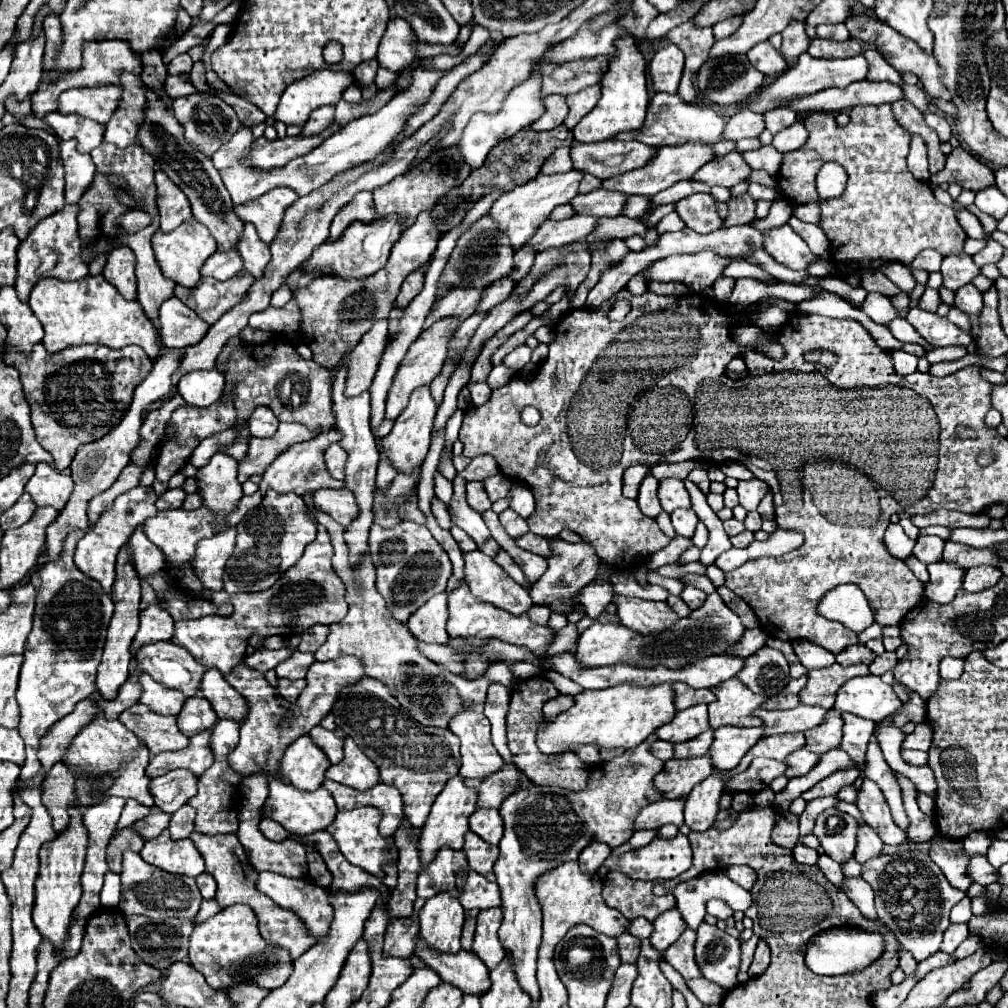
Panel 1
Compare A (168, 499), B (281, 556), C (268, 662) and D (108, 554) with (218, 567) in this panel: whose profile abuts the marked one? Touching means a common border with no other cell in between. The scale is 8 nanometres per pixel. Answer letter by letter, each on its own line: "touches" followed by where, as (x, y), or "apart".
A: apart
B: touches (229, 556)
C: apart
D: apart

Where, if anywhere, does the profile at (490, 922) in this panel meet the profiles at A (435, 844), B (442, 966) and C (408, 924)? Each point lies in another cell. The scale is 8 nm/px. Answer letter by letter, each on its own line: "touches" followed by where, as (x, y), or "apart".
A: apart
B: touches (480, 959)
C: apart

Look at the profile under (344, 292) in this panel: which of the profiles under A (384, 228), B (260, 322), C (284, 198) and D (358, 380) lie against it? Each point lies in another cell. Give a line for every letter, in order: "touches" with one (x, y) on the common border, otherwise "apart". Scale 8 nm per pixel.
A: touches (376, 271)
B: touches (301, 317)
C: apart
D: touches (367, 332)

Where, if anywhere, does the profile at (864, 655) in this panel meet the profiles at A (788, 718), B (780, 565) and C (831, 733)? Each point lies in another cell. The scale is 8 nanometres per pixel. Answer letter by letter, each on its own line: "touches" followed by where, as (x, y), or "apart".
A: apart
B: touches (846, 647)
C: apart

